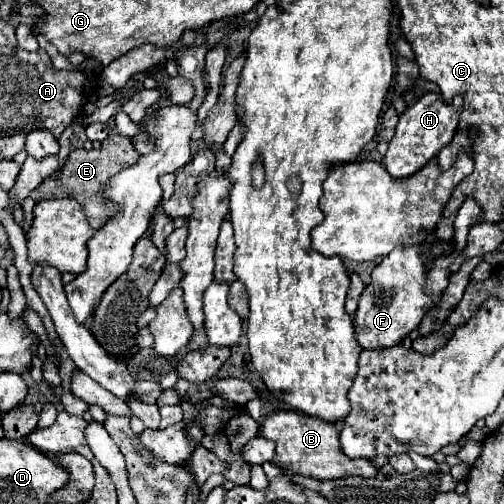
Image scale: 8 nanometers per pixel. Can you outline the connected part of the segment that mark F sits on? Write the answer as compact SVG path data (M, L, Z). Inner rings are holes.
M465 199L461 205L457 219L455 219L455 247L451 255L439 255L433 259L431 267L425 267L425 259L421 257L421 245L413 247L395 247L391 255L383 259L379 267L371 273L371 283L365 287L363 295L359 297L359 305L353 317L355 339L363 349L383 349L399 345L403 339L409 337L413 329L419 327L425 313L435 307L439 295L445 291L449 283L449 265L467 245L467 231L473 223L481 217L481 207L473 199Z

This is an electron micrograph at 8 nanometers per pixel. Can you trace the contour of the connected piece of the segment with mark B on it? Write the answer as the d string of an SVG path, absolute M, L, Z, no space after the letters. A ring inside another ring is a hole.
M275 411L265 417L261 423L261 437L275 441L275 457L271 459L283 471L291 471L293 475L315 477L315 479L339 479L345 475L361 475L371 477L377 473L375 465L367 459L349 459L341 451L339 429L333 423L327 423L317 417L309 417L297 411Z

